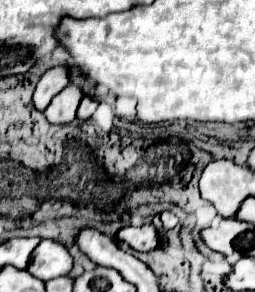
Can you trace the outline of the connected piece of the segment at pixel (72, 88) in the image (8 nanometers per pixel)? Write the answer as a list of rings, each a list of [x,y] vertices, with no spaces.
[[[67,85],[45,109],[45,117],[51,123],[71,123],[75,119],[75,111],[79,107],[79,101],[83,97],[83,91],[79,85]]]

